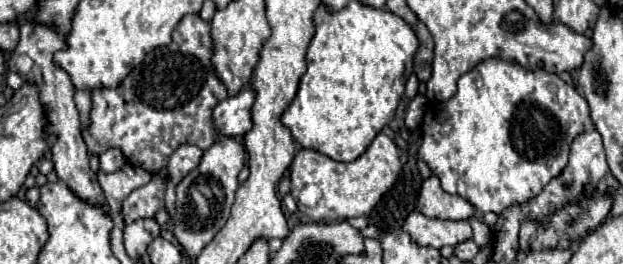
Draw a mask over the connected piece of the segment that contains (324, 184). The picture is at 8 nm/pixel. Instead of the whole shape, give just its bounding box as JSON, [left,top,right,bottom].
[290,132,401,222]

